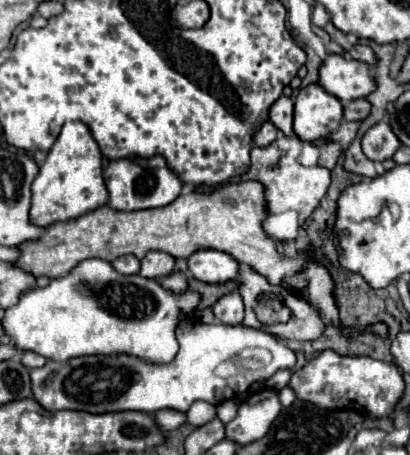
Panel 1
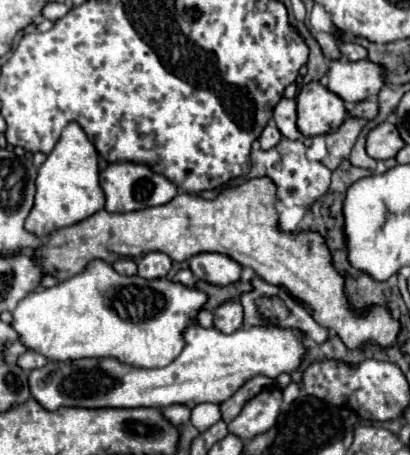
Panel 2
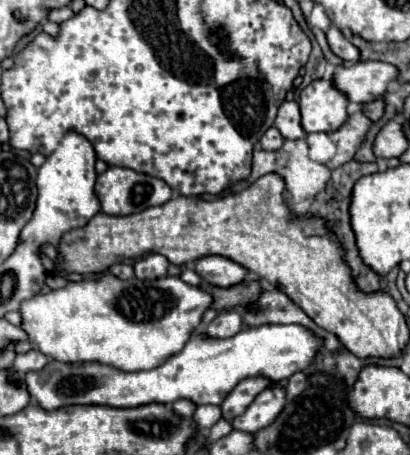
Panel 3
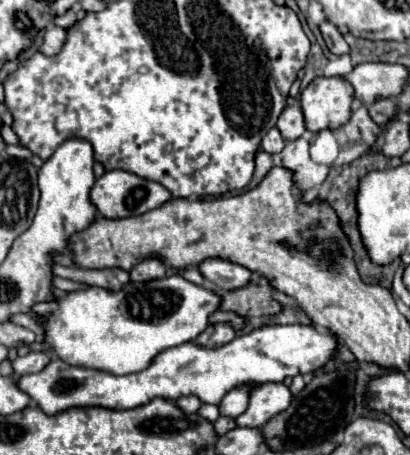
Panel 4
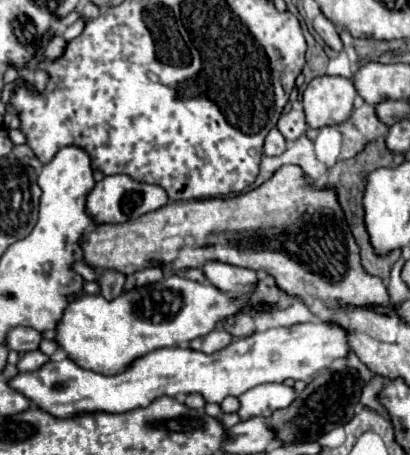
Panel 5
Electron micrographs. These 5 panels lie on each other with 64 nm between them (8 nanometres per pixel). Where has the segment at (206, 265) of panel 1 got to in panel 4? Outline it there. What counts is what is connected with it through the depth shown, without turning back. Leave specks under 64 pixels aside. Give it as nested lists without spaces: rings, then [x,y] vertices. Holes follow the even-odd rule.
[[[220,258],[204,260],[204,264],[200,264],[198,270],[220,292],[240,290],[240,288],[244,288],[250,282],[250,276],[252,276],[252,272],[248,268],[232,264],[228,260],[220,260]]]

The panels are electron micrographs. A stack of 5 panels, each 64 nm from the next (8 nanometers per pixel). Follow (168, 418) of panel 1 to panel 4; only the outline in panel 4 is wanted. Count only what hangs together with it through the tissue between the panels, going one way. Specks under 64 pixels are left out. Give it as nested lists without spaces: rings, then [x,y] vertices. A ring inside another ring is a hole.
[[[184,396],[184,398],[180,398],[180,400],[176,400],[176,404],[184,410],[184,412],[198,412],[200,410],[200,406],[202,406],[202,402],[196,398],[196,396]]]

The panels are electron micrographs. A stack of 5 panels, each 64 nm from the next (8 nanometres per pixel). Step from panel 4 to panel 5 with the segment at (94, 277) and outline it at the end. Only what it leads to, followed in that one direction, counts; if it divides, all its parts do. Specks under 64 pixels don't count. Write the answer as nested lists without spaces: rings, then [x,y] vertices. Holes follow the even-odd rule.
[[[104,270],[98,284],[102,288],[102,296],[106,300],[114,300],[122,294],[122,288],[124,288],[124,280],[126,276],[120,274],[120,272],[112,272],[112,270]]]

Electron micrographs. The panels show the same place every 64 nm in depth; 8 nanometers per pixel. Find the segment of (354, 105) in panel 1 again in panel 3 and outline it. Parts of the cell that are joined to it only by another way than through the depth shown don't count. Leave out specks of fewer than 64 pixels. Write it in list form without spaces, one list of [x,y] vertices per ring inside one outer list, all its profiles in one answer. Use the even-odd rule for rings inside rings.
[[[384,98],[374,100],[374,102],[362,106],[362,112],[364,112],[372,122],[378,122],[378,120],[384,116],[384,110],[386,110],[386,102],[384,102]]]

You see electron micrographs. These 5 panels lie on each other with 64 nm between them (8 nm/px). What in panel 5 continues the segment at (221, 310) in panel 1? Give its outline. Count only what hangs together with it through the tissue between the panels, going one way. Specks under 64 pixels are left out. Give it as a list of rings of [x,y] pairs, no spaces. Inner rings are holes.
[[[216,328],[208,336],[202,336],[202,338],[192,340],[190,342],[190,348],[192,350],[198,350],[198,352],[204,352],[204,354],[214,354],[214,352],[226,348],[230,342],[232,342],[232,336],[226,330]]]

